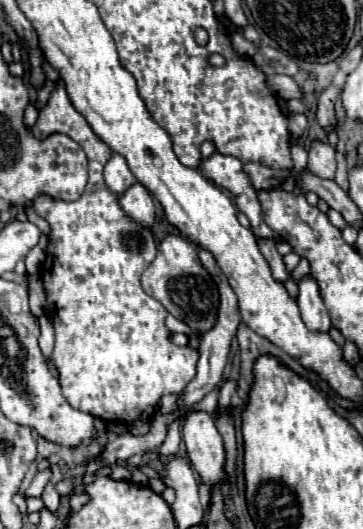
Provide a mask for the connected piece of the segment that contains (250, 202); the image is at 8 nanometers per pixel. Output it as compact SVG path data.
M214 153L210 159L202 161L200 169L218 187L222 187L234 195L234 203L238 205L238 211L242 211L250 219L254 235L268 235L270 239L274 237L274 233L262 219L258 191L254 189L250 175L244 171L242 161L238 161L236 157L230 157L230 155Z

